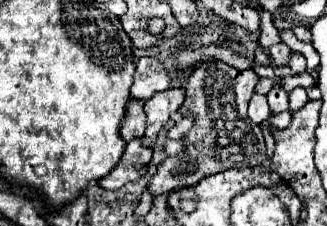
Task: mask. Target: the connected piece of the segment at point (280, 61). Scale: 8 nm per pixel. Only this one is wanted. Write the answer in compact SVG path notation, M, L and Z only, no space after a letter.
M279 42L279 44L275 44L275 46L269 48L269 54L271 54L273 64L285 66L287 60L289 60L289 56L291 56L291 50L289 50L289 46L285 46L283 42Z

